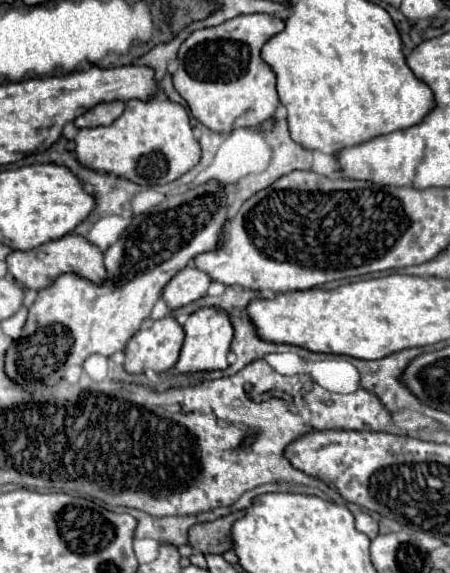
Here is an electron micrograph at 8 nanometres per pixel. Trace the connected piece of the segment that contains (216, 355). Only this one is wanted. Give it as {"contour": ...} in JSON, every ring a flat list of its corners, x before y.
{"contour":[[203,306,201,310,189,314,185,328,185,344,181,348,181,356,175,364,179,372,197,372,197,370,221,370,227,368,227,354,233,340,233,324,229,322,229,314,217,306]]}

